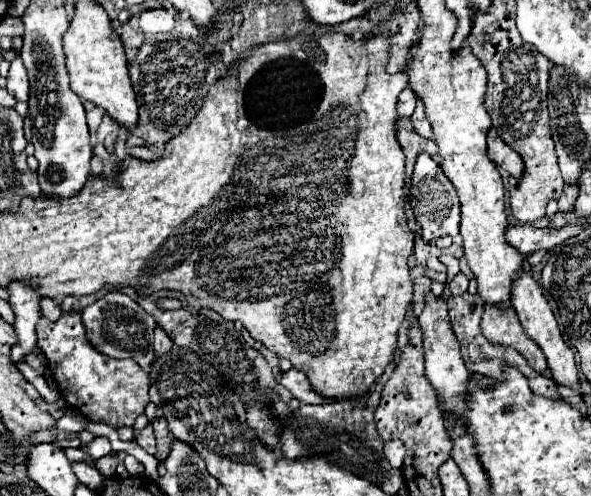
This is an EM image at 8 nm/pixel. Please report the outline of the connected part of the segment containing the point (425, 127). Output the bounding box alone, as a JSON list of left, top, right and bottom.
[411,101,433,139]

